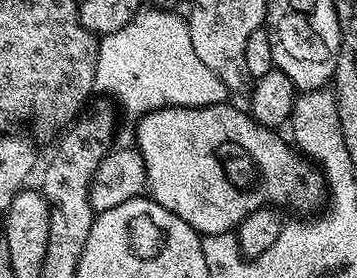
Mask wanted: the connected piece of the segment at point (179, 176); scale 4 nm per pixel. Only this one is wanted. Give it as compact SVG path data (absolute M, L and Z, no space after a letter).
M229 104L204 105L202 109L172 105L169 109L153 109L150 113L140 114L135 145L147 167L148 196L179 215L183 223L202 235L236 230L251 211L266 206L320 210L327 197L320 168L302 156L286 138L285 142L280 132L258 125L244 108L236 109Z

